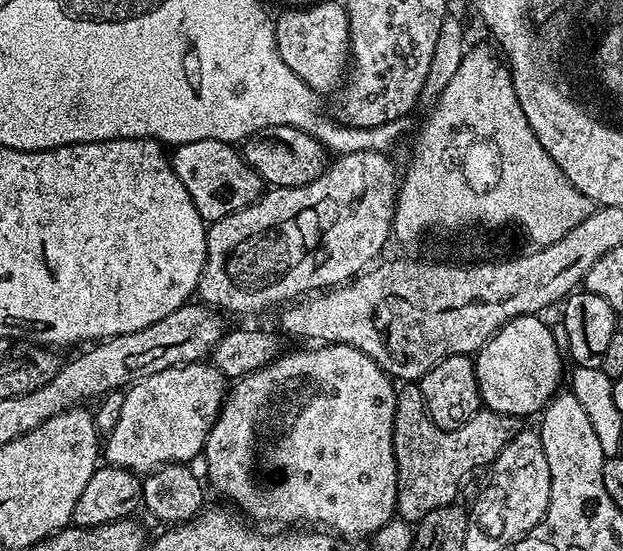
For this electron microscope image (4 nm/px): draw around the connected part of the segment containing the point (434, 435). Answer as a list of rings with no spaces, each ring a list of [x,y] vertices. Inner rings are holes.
[[[408,382],[397,391],[396,409],[394,410],[394,458],[396,459],[396,510],[399,519],[409,522],[419,522],[430,514],[430,510],[438,510],[447,504],[457,503],[456,495],[460,492],[460,483],[471,474],[475,468],[487,469],[492,461],[522,430],[522,420],[519,416],[498,414],[481,410],[476,412],[466,422],[457,428],[439,428],[430,418],[426,410],[426,402],[422,398],[419,387]]]

